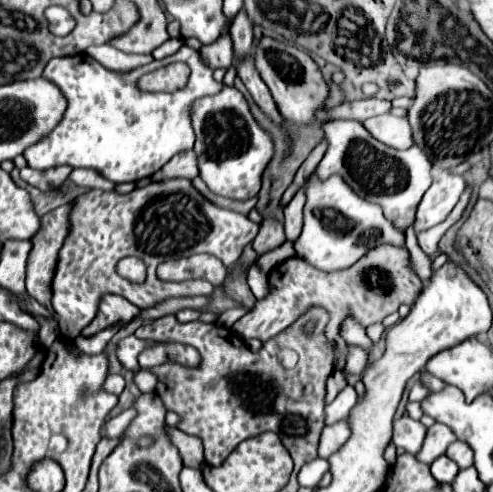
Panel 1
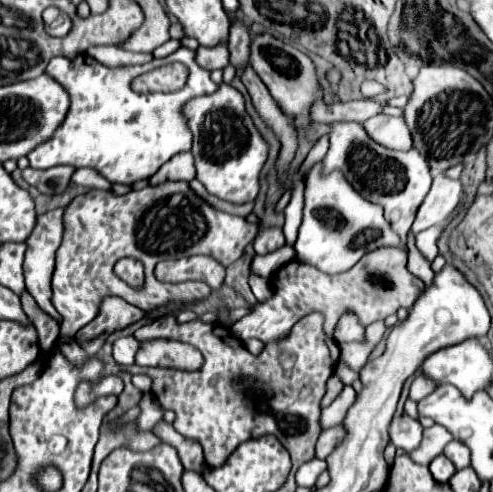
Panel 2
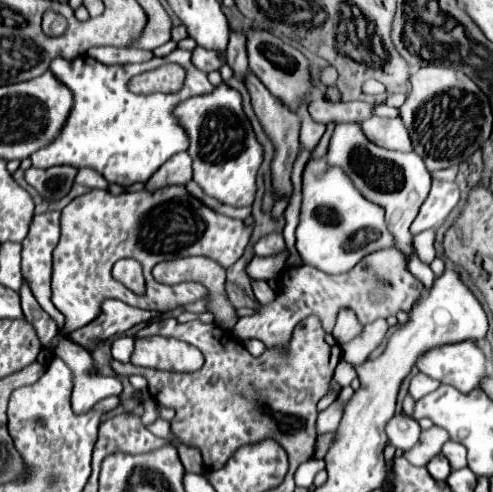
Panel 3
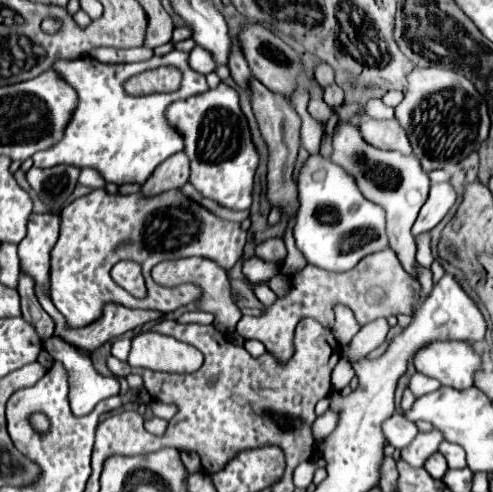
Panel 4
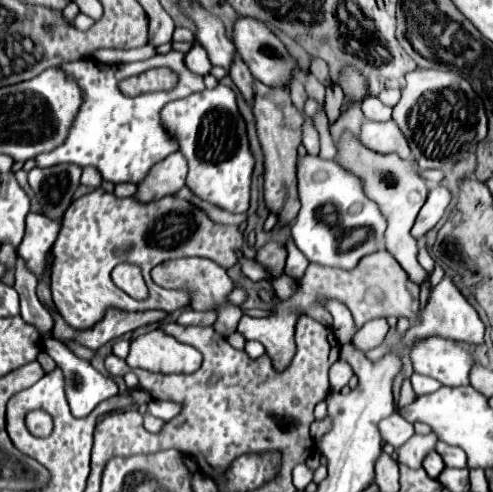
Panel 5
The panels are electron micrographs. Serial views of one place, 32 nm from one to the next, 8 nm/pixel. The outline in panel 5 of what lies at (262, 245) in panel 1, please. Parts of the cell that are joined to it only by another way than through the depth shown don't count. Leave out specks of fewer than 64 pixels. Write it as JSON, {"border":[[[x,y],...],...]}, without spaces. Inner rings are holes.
{"border":[[[268,242],[258,250],[258,260],[272,272],[272,276],[280,276],[284,270],[286,248],[278,242]]]}

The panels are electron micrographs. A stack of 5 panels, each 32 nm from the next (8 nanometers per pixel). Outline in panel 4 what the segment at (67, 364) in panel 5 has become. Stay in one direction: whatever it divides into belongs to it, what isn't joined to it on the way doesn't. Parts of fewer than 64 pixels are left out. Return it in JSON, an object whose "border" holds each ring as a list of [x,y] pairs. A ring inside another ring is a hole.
{"border":[[[52,336],[44,348],[54,360],[60,360],[70,374],[70,408],[76,416],[88,414],[100,400],[120,394],[120,384],[115,376],[103,376],[93,366],[91,358],[58,336]]]}

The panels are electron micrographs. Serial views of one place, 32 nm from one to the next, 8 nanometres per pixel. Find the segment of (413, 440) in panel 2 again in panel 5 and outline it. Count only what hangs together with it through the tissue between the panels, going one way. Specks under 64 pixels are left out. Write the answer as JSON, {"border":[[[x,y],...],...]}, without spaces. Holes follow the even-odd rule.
{"border":[[[394,412],[386,420],[382,420],[380,434],[384,436],[384,442],[392,444],[394,448],[400,448],[414,436],[414,426],[408,420],[404,420],[398,412]]]}

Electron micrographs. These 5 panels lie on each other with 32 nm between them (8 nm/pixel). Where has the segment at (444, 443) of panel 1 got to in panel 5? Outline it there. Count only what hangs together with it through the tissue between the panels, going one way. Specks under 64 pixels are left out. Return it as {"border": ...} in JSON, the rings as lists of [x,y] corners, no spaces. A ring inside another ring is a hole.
{"border":[[[430,432],[430,434],[416,434],[412,436],[412,440],[408,440],[408,444],[404,444],[404,448],[398,448],[398,462],[408,464],[410,468],[420,468],[424,458],[436,450],[438,444],[438,434]]]}

